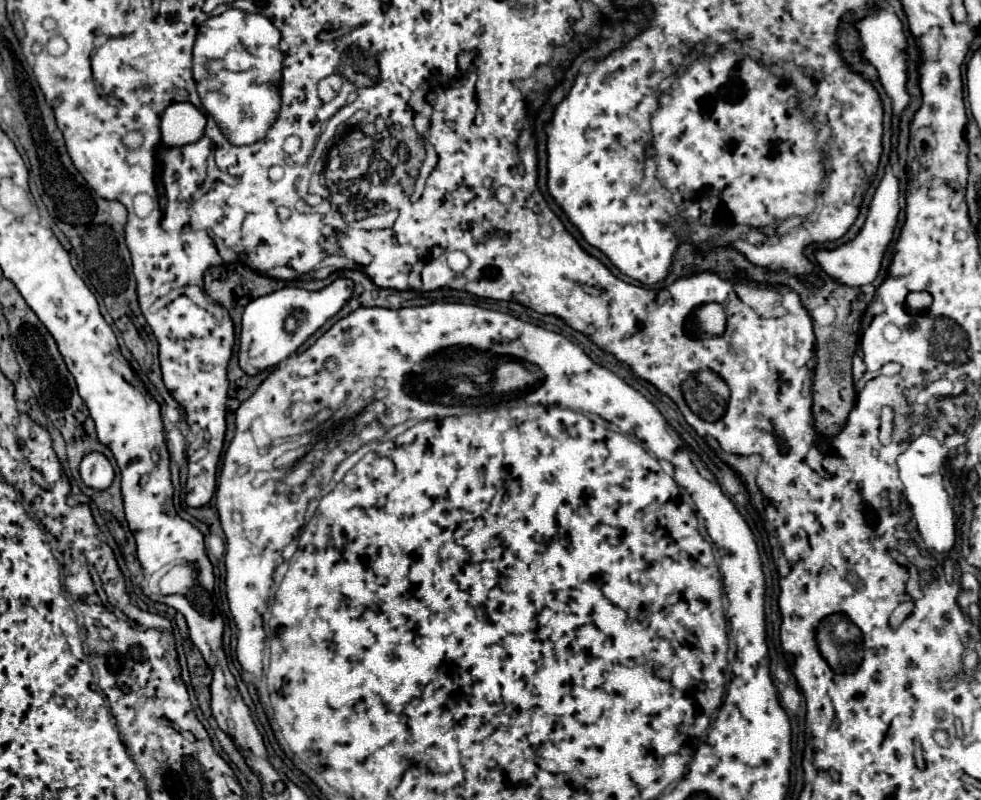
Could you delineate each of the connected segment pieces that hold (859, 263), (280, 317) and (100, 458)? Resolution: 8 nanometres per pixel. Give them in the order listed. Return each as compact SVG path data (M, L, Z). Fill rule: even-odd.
M888 163L873 200L868 206L866 222L860 228L860 232L856 234L856 238L844 242L838 248L818 248L814 252L820 270L824 274L828 274L836 284L844 284L844 286L870 284L878 276L882 256L884 256L884 252L886 252L886 248L888 248L888 244L892 240L894 226L898 222L898 212L900 212L899 181L892 171L891 163Z
M338 278L330 286L318 290L318 292L308 292L304 288L282 288L278 292L272 292L268 296L252 300L242 314L242 334L240 334L240 368L254 376L260 374L266 368L278 366L284 358L292 356L326 320L336 316L342 306L350 300L350 280ZM294 310L302 310L306 318L300 322L298 330L294 334L288 334L284 330L284 318L290 316Z
M88 452L80 462L80 476L86 486L94 490L104 490L114 480L114 470L108 458L100 452Z

